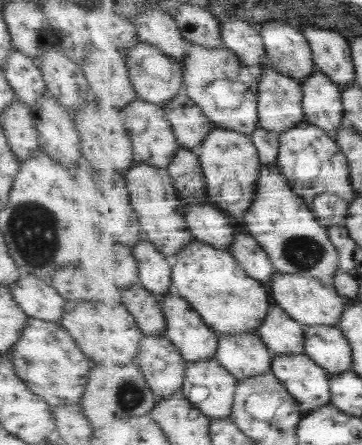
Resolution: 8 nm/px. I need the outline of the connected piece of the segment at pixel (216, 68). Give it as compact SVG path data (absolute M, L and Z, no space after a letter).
M188 42L189 55L183 61L184 83L188 85L188 95L204 108L205 115L208 115L217 126L229 130L244 132L253 137L260 126L259 92L261 78L257 71L245 64L236 51L228 48L224 43L219 47L205 47L199 43Z

